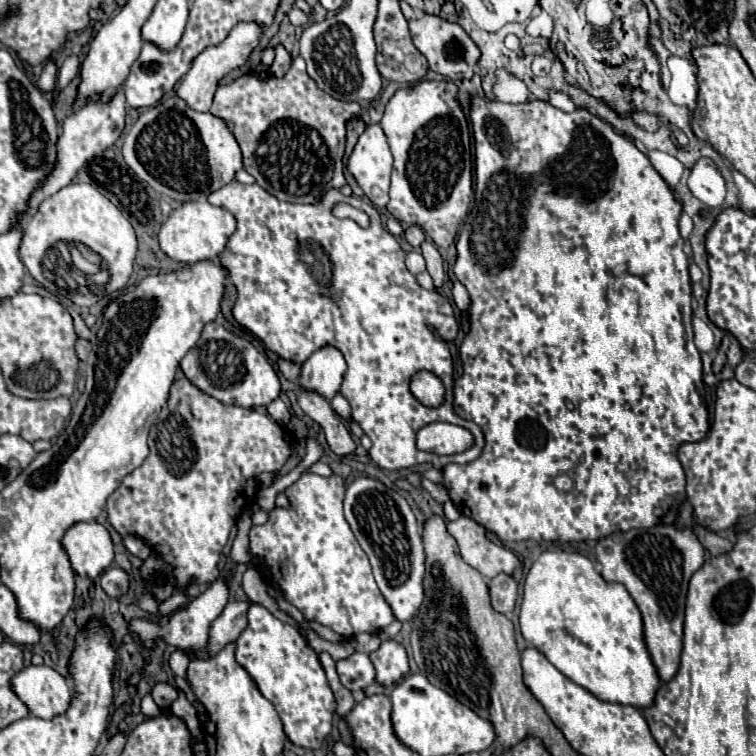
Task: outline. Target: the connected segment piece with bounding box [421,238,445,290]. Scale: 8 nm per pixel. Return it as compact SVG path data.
M429 238L421 244L421 252L423 252L425 260L427 260L427 272L429 272L431 278L433 278L435 290L439 290L441 284L443 284L443 278L445 278L445 272L443 272L443 258L441 258L441 254L437 252L435 244L433 244Z

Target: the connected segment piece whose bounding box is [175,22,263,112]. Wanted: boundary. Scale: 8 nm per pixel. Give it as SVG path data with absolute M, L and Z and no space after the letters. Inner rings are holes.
M241 22L237 24L231 34L219 44L219 46L211 46L211 48L205 48L193 62L193 68L187 72L187 76L181 80L181 86L177 88L177 96L181 100L185 100L189 104L189 108L197 110L197 112L209 112L211 108L211 100L213 100L213 94L217 90L217 84L223 76L227 76L233 68L239 68L247 62L251 50L259 44L259 38L263 36L263 28L255 22Z

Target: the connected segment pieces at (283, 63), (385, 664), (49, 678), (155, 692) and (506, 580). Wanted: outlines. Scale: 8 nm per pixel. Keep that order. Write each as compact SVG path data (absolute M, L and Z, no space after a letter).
M279 46L279 48L275 50L275 62L273 62L273 66L269 68L269 72L271 72L273 76L281 78L281 76L289 70L289 66L291 66L291 56L289 56L289 52L287 52L283 46Z
M383 640L375 652L369 654L375 666L375 680L381 686L395 686L409 674L409 658L403 644L395 640Z
M45 664L25 666L13 676L11 688L33 716L45 720L63 714L71 702L67 680Z
M163 682L155 684L153 690L151 690L153 700L155 700L157 706L161 706L161 708L169 708L169 706L173 704L173 700L177 700L177 694L179 694L177 688L173 688L171 684L163 684Z
M499 574L493 580L489 580L489 592L491 592L491 604L497 612L501 614L513 612L517 602L517 582L511 576Z

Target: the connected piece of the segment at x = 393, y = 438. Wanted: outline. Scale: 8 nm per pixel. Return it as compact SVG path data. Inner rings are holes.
M235 180L217 192L211 192L209 202L221 204L237 220L237 232L229 238L223 254L217 258L219 266L227 270L227 278L237 288L237 302L233 304L235 322L261 338L271 352L295 364L305 362L323 344L337 346L343 352L349 368L345 372L341 394L351 404L351 420L357 422L373 442L369 456L375 464L385 470L401 470L415 464L433 462L433 466L441 470L449 462L467 464L481 454L485 446L481 428L475 422L459 418L453 410L453 362L449 354L449 342L457 336L459 328L453 308L445 296L437 294L435 290L425 290L417 284L415 276L405 268L403 248L393 234L381 226L381 216L369 202L363 202L359 196L347 198L339 190L329 190L317 204L289 204L279 202L257 184L247 186ZM337 202L347 202L367 212L371 218L369 228L361 228L349 218L335 218L331 208ZM429 326L433 326L443 340L437 340ZM421 370L437 374L437 378L445 384L445 402L437 408L423 406L409 392L409 380ZM429 422L449 422L469 428L473 434L473 446L455 456L429 456L417 452L417 432Z

